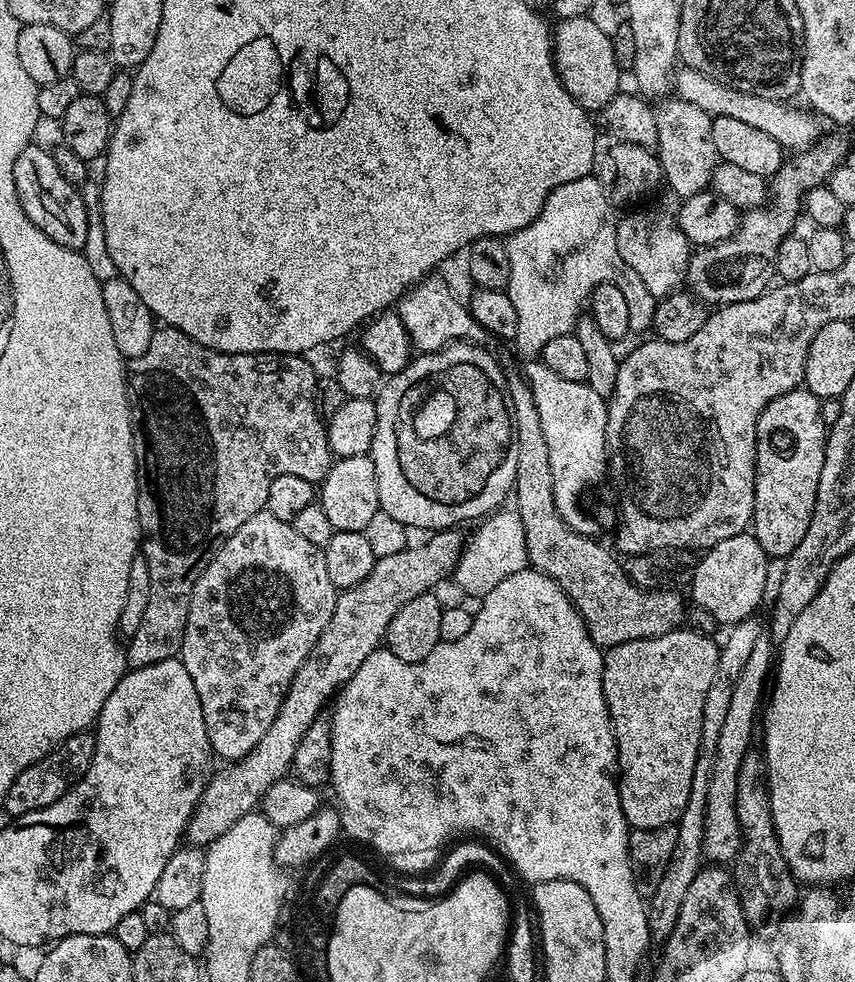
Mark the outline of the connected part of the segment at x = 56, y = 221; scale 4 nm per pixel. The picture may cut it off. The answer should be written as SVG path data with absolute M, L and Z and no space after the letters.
M33 142L26 145L22 154L18 154L18 162L14 162L18 202L22 202L26 218L30 218L30 222L34 222L34 226L38 226L46 238L58 242L58 246L83 249L87 234L87 210L80 197L80 189L62 178L62 170L58 170L55 155L39 148L38 144Z

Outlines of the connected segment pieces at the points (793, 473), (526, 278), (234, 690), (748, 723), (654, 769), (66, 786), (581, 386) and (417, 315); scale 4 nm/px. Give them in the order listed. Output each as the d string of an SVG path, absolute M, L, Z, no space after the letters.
M801 386L790 390L786 394L782 394L778 398L774 398L774 402L770 402L770 406L766 406L766 410L762 410L762 414L758 418L758 430L756 431L756 489L754 490L754 514L752 515L750 528L758 538L762 550L766 550L769 558L776 558L776 556L780 556L779 558L788 557L798 546L798 542L802 542L802 538L806 538L806 530L810 530L810 518L814 514L816 495L818 494L818 482L822 478L824 447L828 441L828 428L822 422L820 402L820 397L813 394L810 389Z
M581 174L577 180L565 180L562 186L558 186L548 195L538 218L534 218L530 226L507 237L510 282L506 291L510 302L514 302L514 310L518 310L518 334L514 347L522 355L532 356L528 358L539 357L546 342L569 335L575 329L576 321L585 311L594 289L600 284L609 282L616 284L626 298L630 310L630 333L638 334L644 331L647 333L651 329L658 298L650 294L642 278L638 278L638 274L634 274L634 270L626 266L618 250L617 219L617 209L609 200L605 185L601 181L599 184L592 174Z
M266 510L242 522L214 554L210 566L202 570L190 598L178 658L194 681L194 690L198 690L210 746L219 759L241 760L270 730L270 722L274 722L274 714L278 714L298 666L314 650L314 642L322 638L322 630L326 630L330 614L334 614L337 595L326 570L324 550L314 546L314 542L306 542L291 523L274 518Z
M762 635L745 663L738 683L734 685L734 695L730 697L730 707L718 737L718 750L714 750L714 770L710 770L710 794L706 794L706 830L704 831L704 855L712 862L732 862L740 854L742 833L736 809L738 774L742 770L742 758L753 747L752 723L755 720L757 723L773 666L773 641L767 635Z
M677 630L634 644L622 642L604 652L604 697L612 715L622 765L618 772L622 814L632 828L661 828L675 821L684 808L684 798L690 794L692 764L698 762L700 708L706 703L708 684L714 682L717 651L713 637Z
M95 731L79 732L70 738L66 738L52 749L50 754L46 754L38 762L26 766L18 778L10 786L6 798L2 802L2 807L14 818L19 818L30 814L34 810L42 810L58 798L62 798L71 790L72 785L80 781L90 770L90 762L96 753L96 734Z
M532 362L526 371L526 379L532 386L534 406L538 406L538 418L542 418L542 432L546 434L546 446L550 446L550 474L554 474L554 506L558 514L578 534L599 537L603 528L615 529L617 513L600 501L596 487L610 472L608 455L608 400L596 393L587 382L569 382L554 374L543 362Z
M433 274L425 276L418 284L413 284L398 301L398 313L402 320L402 324L408 331L408 336L411 340L411 347L417 353L423 354L426 352L437 352L442 350L448 344L455 344L457 342L467 342L469 344L478 344L481 346L489 343L490 337L486 329L478 326L478 322L472 313L468 310L468 305L463 299L452 293L452 288L444 280L439 280L439 275Z

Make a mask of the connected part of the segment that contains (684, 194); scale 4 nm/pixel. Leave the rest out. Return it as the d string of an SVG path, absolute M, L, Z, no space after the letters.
M675 94L661 99L655 105L655 109L658 142L654 152L661 162L663 183L667 186L669 184L680 198L687 198L705 191L712 183L712 171L718 163L712 133L713 117L708 116L706 110L681 100Z

